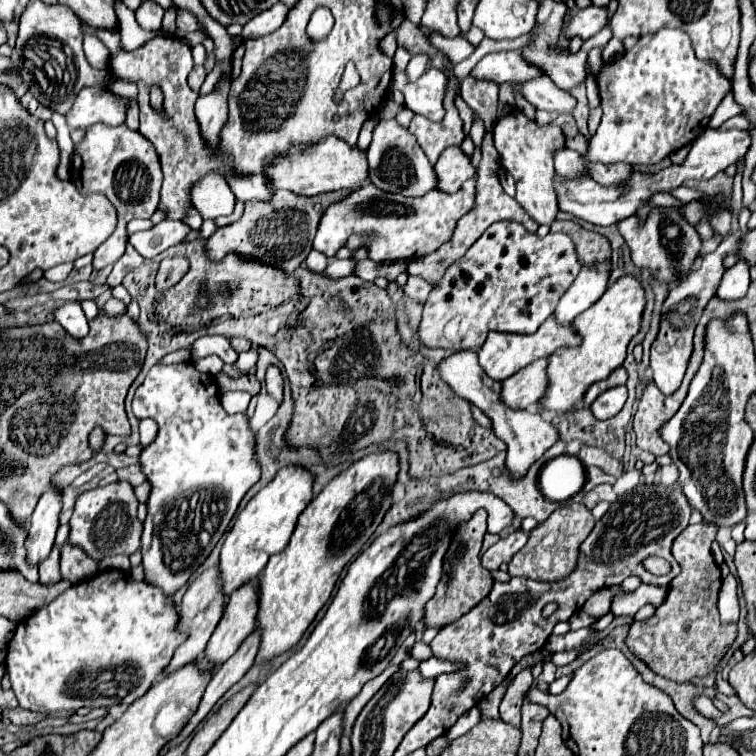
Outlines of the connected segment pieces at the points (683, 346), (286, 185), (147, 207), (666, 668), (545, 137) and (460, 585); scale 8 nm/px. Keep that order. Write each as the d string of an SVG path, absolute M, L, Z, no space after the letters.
M743 161L737 162L737 172L733 177L733 193L730 199L730 206L732 207L732 222L731 222L731 234L719 244L719 248L711 254L705 254L695 266L693 270L687 274L687 278L673 290L669 290L663 306L661 306L661 326L659 326L659 334L651 346L651 364L649 368L653 370L653 380L657 384L657 388L663 392L663 394L673 394L679 384L681 384L681 378L685 374L685 368L687 368L687 360L691 356L691 350L693 350L693 330L701 318L701 312L703 308L707 306L707 302L711 300L711 296L717 292L717 286L721 282L721 276L723 276L723 258L727 254L735 254L735 250L739 250L739 242L741 238L737 236L739 232L738 216L742 209L742 179L743 179L744 165Z
M329 136L307 150L291 148L285 156L275 158L275 162L271 162L271 166L265 170L265 176L273 180L271 186L275 190L283 188L295 194L305 194L305 196L331 192L331 190L345 190L345 188L355 190L363 186L369 174L369 162L365 152L367 150L361 150L357 144L347 146L347 142L343 142L341 138Z
M125 124L117 128L93 126L87 130L85 140L75 146L73 154L73 182L81 194L105 194L117 210L115 232L93 252L93 268L105 268L115 264L127 246L125 224L133 218L151 218L159 204L159 190L163 182L163 172L159 156L153 144L137 130L129 130Z
M699 522L689 524L687 530L675 538L671 550L681 566L681 574L669 582L665 602L655 614L647 620L635 620L627 636L629 650L645 660L653 672L673 682L691 682L693 678L703 678L715 672L737 636L737 624L723 624L717 610L721 570L711 554L715 532L715 524Z
M511 112L505 118L499 118L493 128L493 140L495 148L501 158L501 166L513 174L517 182L517 194L515 200L525 208L525 212L537 222L537 224L551 224L559 212L559 206L555 202L555 188L553 188L553 158L559 150L565 148L565 136L563 130L555 124L549 124L549 128L537 126L537 122L529 120L521 112Z
M477 510L477 514L473 514L471 520L463 522L463 526L459 526L459 530L455 530L455 534L451 538L451 546L447 548L447 554L443 558L441 582L437 586L435 596L427 602L427 606L423 610L423 622L427 628L441 628L445 624L455 622L463 612L477 606L491 592L493 576L479 562L479 550L481 550L485 532L487 532L487 512L485 510Z

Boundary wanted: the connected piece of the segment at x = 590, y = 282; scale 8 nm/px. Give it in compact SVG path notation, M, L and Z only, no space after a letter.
M597 264L597 266L585 266L581 268L575 282L569 286L569 290L563 294L555 308L555 320L559 324L571 324L575 316L585 312L591 304L595 304L601 294L607 290L607 278L609 278L609 266Z

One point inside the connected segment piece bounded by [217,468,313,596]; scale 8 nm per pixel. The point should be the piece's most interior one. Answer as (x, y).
(264, 527)

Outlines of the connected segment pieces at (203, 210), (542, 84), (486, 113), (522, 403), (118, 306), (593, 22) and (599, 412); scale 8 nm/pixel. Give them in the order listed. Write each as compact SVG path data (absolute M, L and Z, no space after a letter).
M207 174L193 186L191 202L193 208L207 220L233 214L237 200L225 178L219 174Z
M533 78L525 84L519 84L519 92L537 108L537 110L547 110L547 112L559 112L559 114L571 114L573 108L577 106L577 100L565 92L559 90L551 82L551 78Z
M471 74L460 82L460 95L467 106L481 116L485 128L491 130L497 120L497 98L499 86L495 82L477 80Z
M547 360L533 362L531 366L525 366L519 370L519 374L513 374L511 378L501 382L501 402L513 410L517 408L531 408L537 404L537 400L545 392L547 384Z
M111 298L107 304L105 304L105 314L107 316L121 316L121 314L125 314L127 310L125 310L125 304L121 302L121 300L117 300L117 298Z
M587 6L585 10L579 10L569 24L565 26L565 32L569 38L573 36L581 36L583 40L595 36L597 32L601 32L605 26L609 24L609 8L601 8L601 6Z
M625 386L609 388L591 404L591 412L595 414L597 420L609 420L617 412L621 412L625 400L627 400L627 388Z

